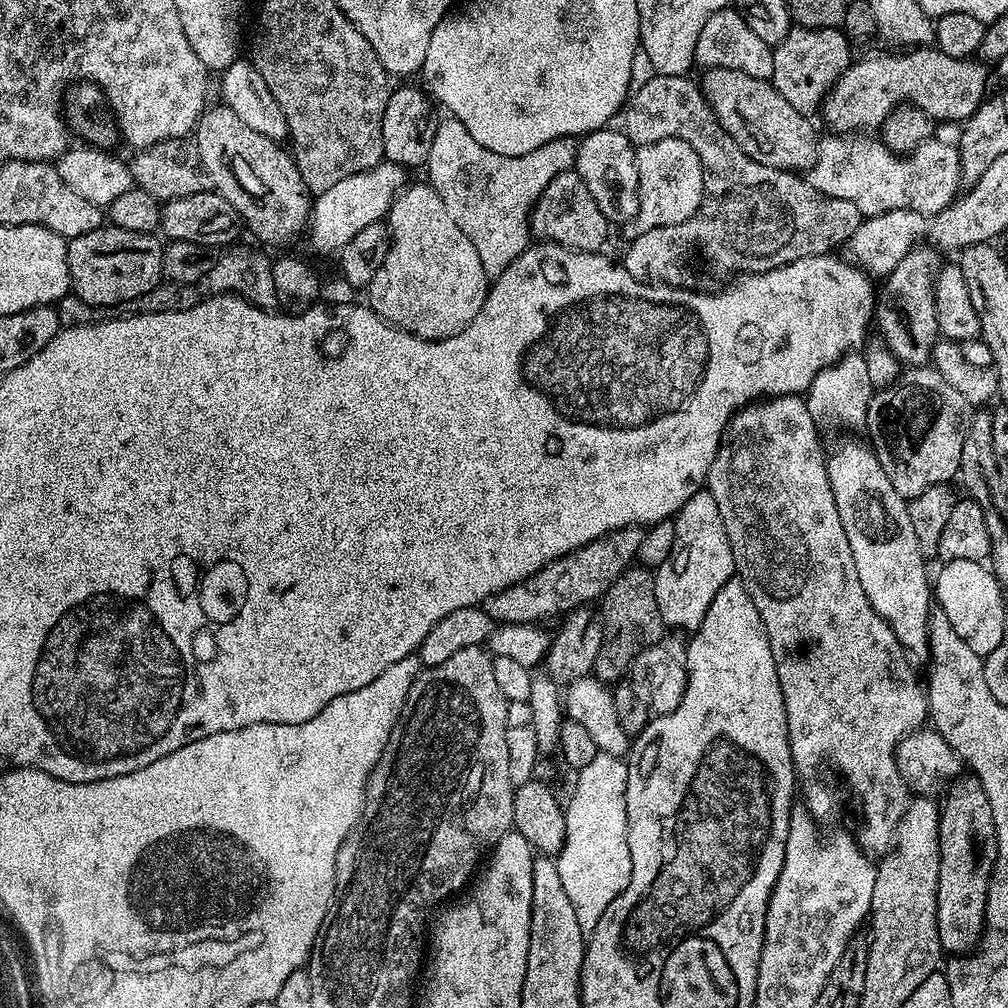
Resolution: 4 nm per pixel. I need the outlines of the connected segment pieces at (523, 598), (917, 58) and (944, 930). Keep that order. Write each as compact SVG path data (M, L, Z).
M633 526L604 535L548 563L521 583L488 597L482 607L493 621L499 623L538 624L558 612L564 614L576 607L589 605L594 602L592 600L601 599L609 586L635 561L640 553L643 533L641 527Z
M935 46L901 52L904 52L901 56L857 59L844 71L822 105L822 117L832 127L829 129L840 134L879 129L884 119L900 104L918 106L936 122L963 122L976 113L977 106L989 91L988 72L984 69L987 67L979 59L950 58L950 54L942 54Z
M975 774L959 777L957 788L948 792L948 801L940 808L940 869L938 870L938 894L936 895L936 921L941 949L948 954L967 954L980 943L984 935L988 884L992 881L992 868L996 865L996 831L994 814L990 810L990 798Z

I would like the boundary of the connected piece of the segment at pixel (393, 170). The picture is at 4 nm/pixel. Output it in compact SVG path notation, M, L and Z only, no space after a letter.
M382 162L370 170L362 170L358 174L350 174L350 178L342 178L330 190L319 193L312 200L312 210L306 225L306 237L312 243L316 252L335 253L358 230L366 230L366 226L379 224L387 217L392 201L396 199L396 193L405 187L406 170L400 164Z

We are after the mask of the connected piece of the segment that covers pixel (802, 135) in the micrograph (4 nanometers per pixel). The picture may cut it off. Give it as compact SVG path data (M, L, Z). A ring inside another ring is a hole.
M709 68L703 75L704 80L701 79L699 85L706 102L740 149L750 154L754 162L762 162L762 166L774 166L783 172L807 173L816 161L818 135L808 121L811 119L794 110L794 106L778 94L771 80L759 80L740 70L725 68Z

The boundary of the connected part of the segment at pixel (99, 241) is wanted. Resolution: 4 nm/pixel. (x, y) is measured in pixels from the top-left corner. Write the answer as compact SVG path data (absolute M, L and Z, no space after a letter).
M102 226L98 230L90 230L90 234L74 237L68 241L68 273L72 279L71 291L79 300L95 308L116 308L121 304L130 302L134 298L138 298L142 294L146 294L150 290L154 290L162 283L162 277L164 276L164 250L161 241L156 241L156 238L151 232L135 232L134 230L122 230L121 228L113 228L111 226Z

